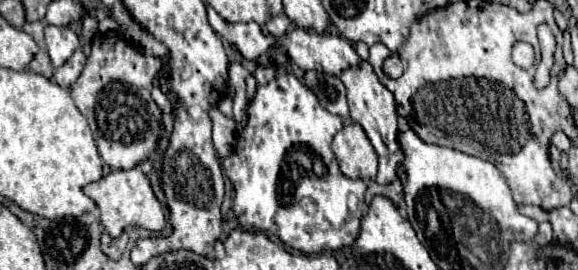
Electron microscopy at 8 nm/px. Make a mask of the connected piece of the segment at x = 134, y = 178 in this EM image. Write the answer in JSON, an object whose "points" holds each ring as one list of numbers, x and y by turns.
{"points":[[139,168,133,170,115,170,107,176,103,176,99,182,93,182,85,186,85,194,95,200,99,212,101,212,101,224,105,226,107,234,111,238,119,238,127,228,145,228,149,232,161,232,165,228,165,214,161,210,161,204,157,196,151,190,149,178]]}

